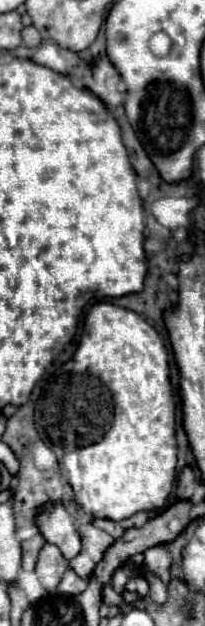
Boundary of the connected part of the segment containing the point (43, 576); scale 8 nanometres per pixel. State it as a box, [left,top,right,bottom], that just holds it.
[36,544,68,592]

